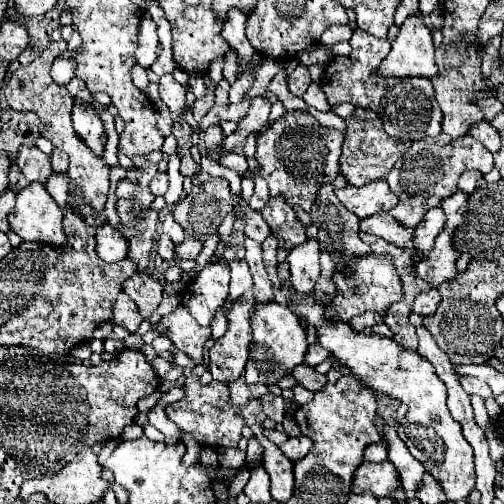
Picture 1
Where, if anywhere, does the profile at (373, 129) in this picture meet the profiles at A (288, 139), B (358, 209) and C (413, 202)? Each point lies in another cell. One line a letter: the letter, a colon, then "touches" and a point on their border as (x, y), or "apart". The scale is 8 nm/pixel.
A: touches (340, 152)
B: touches (366, 182)
C: touches (398, 160)

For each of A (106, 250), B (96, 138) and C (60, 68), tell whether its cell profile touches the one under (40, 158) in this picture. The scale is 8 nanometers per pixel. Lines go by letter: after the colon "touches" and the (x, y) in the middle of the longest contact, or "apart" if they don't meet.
A: apart
B: apart
C: apart

